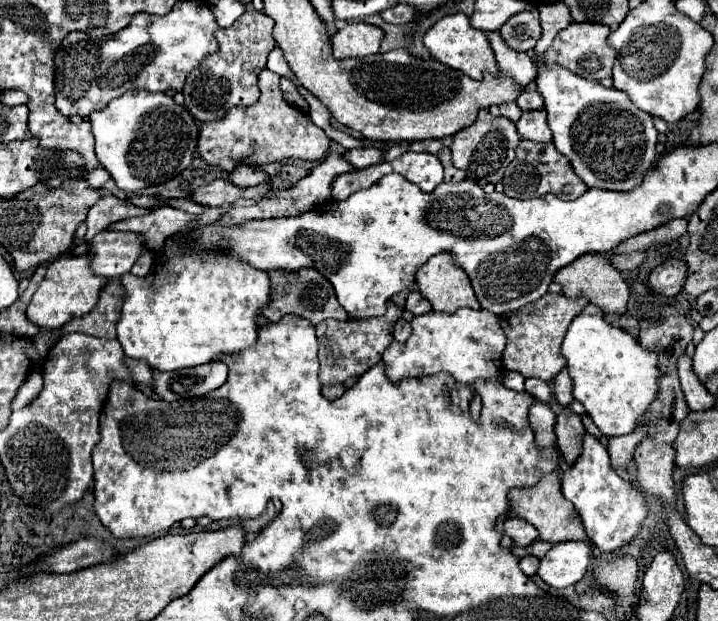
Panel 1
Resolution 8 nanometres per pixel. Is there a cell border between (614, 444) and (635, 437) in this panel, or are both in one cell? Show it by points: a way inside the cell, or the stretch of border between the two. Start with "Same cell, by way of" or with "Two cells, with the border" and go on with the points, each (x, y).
Same cell, by way of (625, 439)

